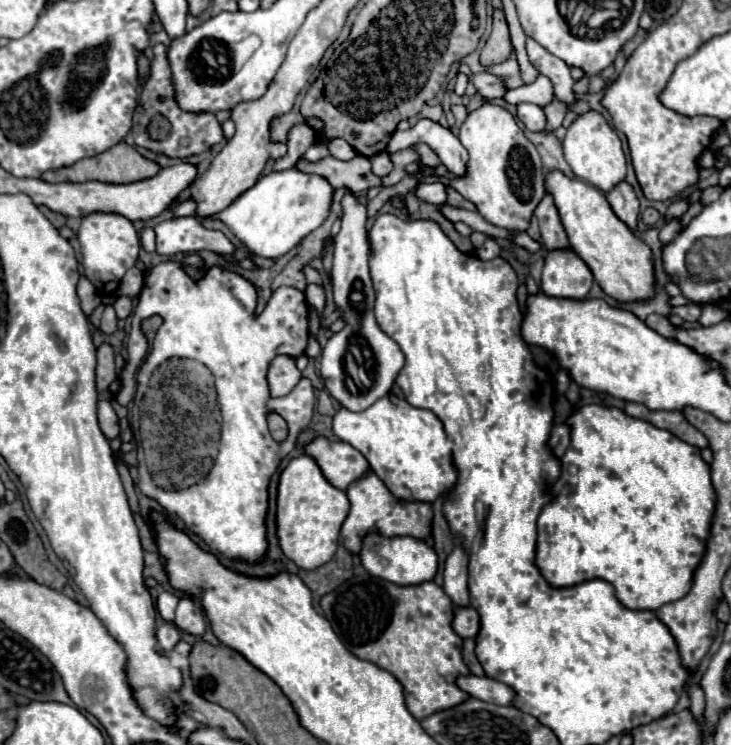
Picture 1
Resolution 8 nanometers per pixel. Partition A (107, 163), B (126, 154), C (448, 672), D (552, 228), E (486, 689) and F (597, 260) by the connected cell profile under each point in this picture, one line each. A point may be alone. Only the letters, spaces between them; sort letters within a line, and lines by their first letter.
A B
C
D
E
F

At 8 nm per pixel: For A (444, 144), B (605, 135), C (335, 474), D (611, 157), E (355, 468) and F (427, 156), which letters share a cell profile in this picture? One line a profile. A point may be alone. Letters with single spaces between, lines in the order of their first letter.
A
B D
C E
F

